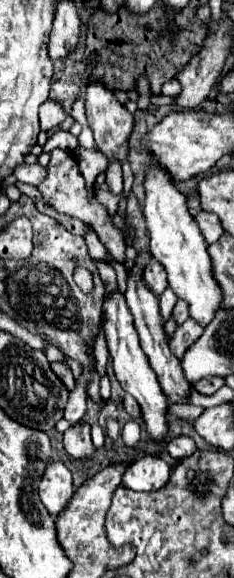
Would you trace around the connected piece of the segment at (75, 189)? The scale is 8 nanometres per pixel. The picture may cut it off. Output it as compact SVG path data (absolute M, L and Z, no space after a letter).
M52 150L52 160L48 164L48 176L46 180L38 186L38 190L42 192L44 200L56 208L60 214L68 214L68 216L74 216L74 218L80 218L84 224L90 224L96 234L100 236L102 244L108 248L108 252L112 254L112 258L120 264L126 262L126 244L124 244L124 234L120 228L114 226L114 220L112 216L106 212L106 208L96 200L96 198L90 198L90 194L84 190L84 178L82 174L78 172L78 164L76 164L76 158L74 154L68 156L68 152L64 150Z

